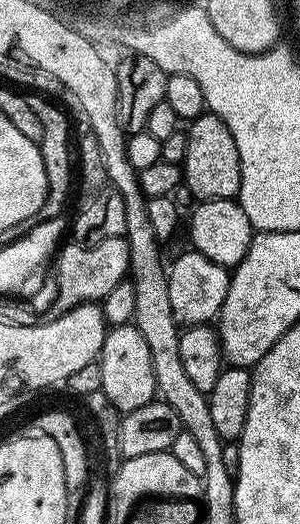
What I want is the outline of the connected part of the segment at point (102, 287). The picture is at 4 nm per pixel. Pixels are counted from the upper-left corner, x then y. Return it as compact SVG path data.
M125 236L109 237L95 245L64 245L56 257L58 298L48 310L50 317L60 317L70 309L75 309L77 305L101 302L102 298L108 295L108 291L116 287L116 283L127 280L130 271L130 256Z

